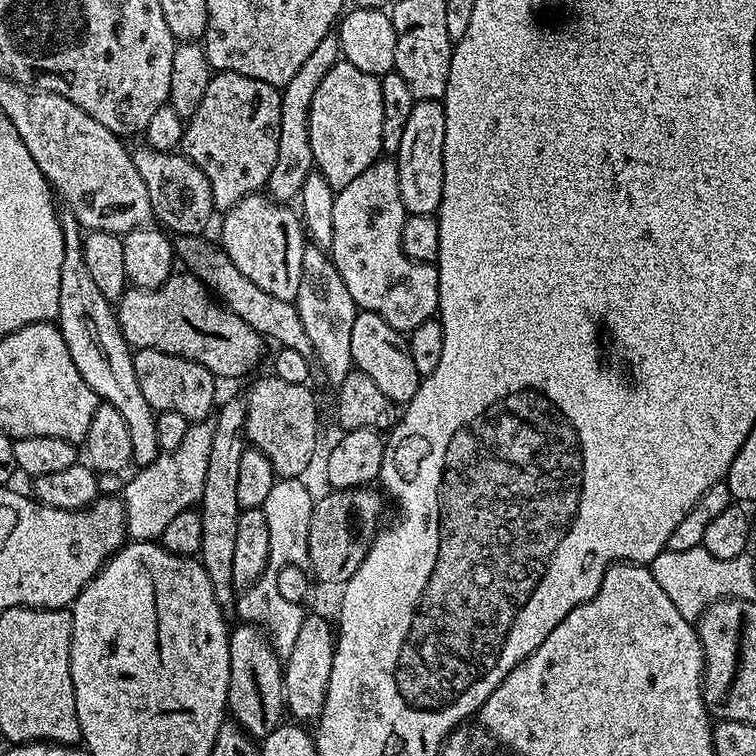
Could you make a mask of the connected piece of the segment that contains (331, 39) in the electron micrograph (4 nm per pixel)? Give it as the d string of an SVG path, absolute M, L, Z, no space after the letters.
M329 34L318 42L318 46L311 52L310 58L302 62L298 74L290 78L290 82L284 85L280 92L280 129L278 130L278 158L274 162L274 170L270 170L270 178L266 185L267 195L277 202L292 202L299 197L303 183L307 176L314 170L312 163L312 151L310 150L310 130L308 119L310 118L310 102L314 102L314 90L322 78L326 78L326 70L334 66L342 59L339 39Z

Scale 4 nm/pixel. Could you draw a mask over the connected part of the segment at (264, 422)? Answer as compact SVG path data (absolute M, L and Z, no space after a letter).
M267 374L246 395L246 422L244 434L251 447L262 450L270 458L279 479L303 477L304 471L316 456L316 434L319 420L316 414L316 396L308 384L282 382L274 374Z

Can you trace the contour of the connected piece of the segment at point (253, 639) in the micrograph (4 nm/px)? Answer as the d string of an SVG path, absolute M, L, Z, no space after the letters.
M241 623L228 633L230 646L230 686L228 712L243 732L253 738L269 736L285 719L284 670L268 637L260 628Z

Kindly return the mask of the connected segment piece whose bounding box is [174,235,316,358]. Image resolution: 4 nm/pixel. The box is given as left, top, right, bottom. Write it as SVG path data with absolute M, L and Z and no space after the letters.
M177 235L174 240L175 259L179 263L181 260L184 263L181 265L193 276L197 276L206 288L213 290L217 297L224 296L220 298L228 311L242 318L242 322L246 322L246 326L253 328L259 336L267 338L271 343L273 340L280 348L298 350L298 354L309 358L315 357L316 351L310 344L310 337L306 334L305 328L302 327L302 318L298 318L295 303L291 300L274 298L274 294L266 294L262 286L254 286L254 282L250 282L250 278L246 278L246 274L242 274L242 270L238 270L234 262L230 262L223 247L215 243L207 244L204 240L206 239L203 235Z

